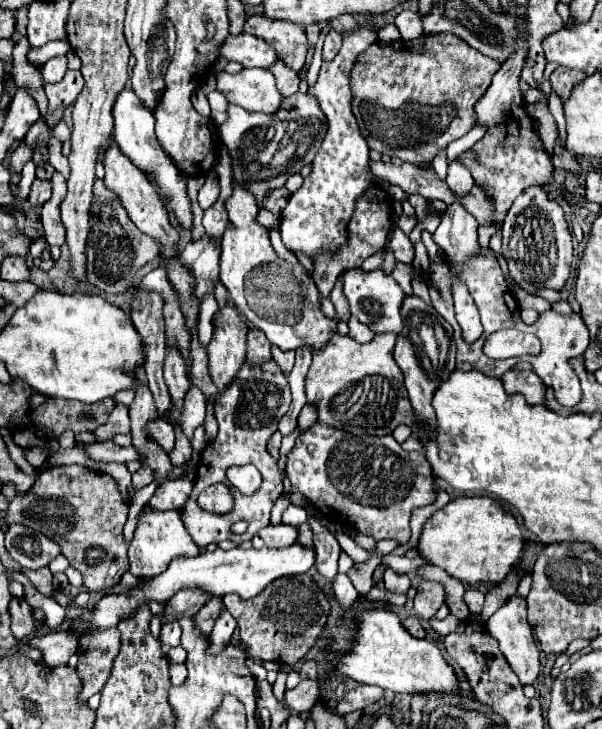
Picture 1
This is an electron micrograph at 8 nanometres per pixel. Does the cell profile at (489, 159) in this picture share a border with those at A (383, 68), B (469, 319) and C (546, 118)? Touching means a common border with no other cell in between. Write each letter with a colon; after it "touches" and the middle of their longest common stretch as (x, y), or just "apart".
A: touches (484, 93)
B: apart
C: touches (540, 137)

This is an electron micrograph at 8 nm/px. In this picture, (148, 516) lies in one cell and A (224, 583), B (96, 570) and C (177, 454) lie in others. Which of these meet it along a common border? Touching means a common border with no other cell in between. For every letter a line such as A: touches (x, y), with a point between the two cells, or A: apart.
A: touches (168, 565)
B: touches (128, 556)
C: apart

